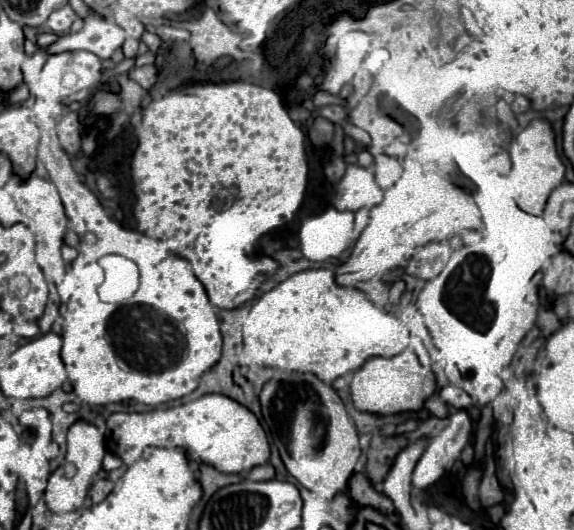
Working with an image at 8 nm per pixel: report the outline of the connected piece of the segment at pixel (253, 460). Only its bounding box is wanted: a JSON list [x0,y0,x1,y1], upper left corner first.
[106,395,270,473]

